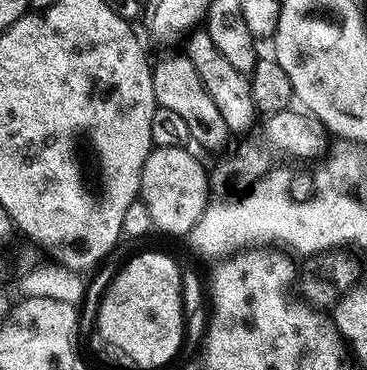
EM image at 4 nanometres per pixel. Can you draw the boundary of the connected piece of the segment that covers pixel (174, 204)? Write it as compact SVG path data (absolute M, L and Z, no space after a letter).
M186 147L151 148L142 172L140 200L148 207L150 224L162 233L186 235L199 221L211 196L207 166L201 165Z

